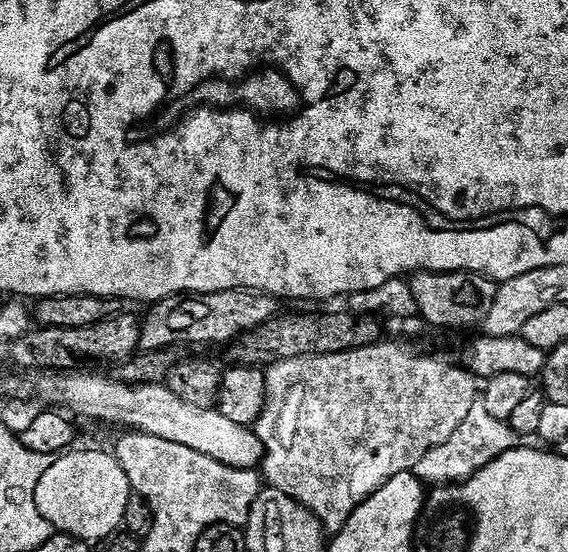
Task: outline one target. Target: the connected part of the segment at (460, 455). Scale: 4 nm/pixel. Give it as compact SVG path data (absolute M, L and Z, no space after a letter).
M478 400L473 405L473 410L467 412L467 420L463 420L463 424L455 428L455 436L439 444L439 448L431 448L431 452L427 452L423 460L419 460L415 473L422 482L434 487L466 482L468 478L473 478L483 468L487 468L487 464L507 452L518 449L518 446L519 435L509 427L509 423L495 420L495 416L487 412L484 401Z

